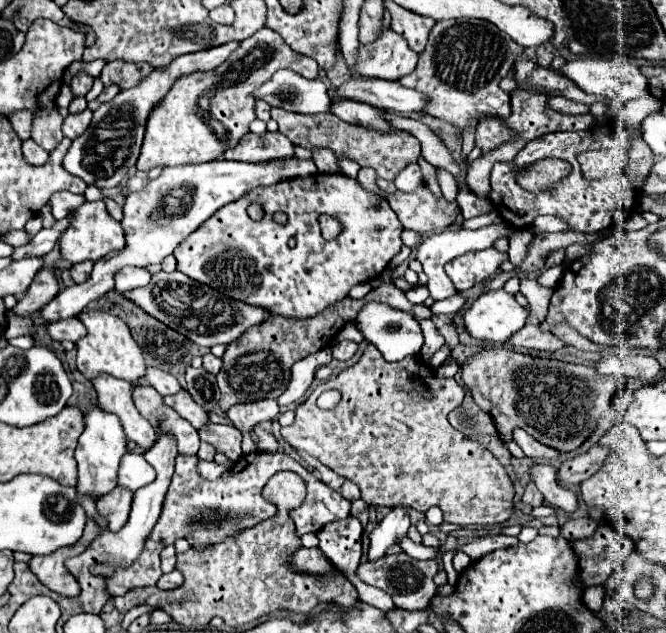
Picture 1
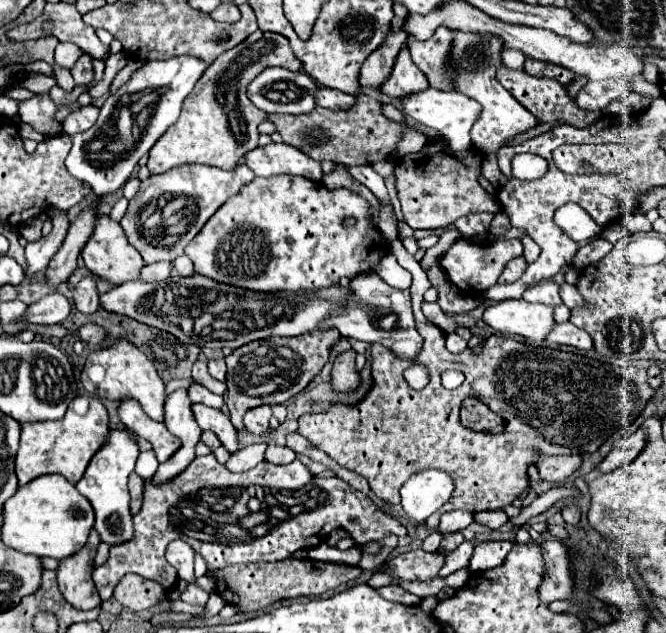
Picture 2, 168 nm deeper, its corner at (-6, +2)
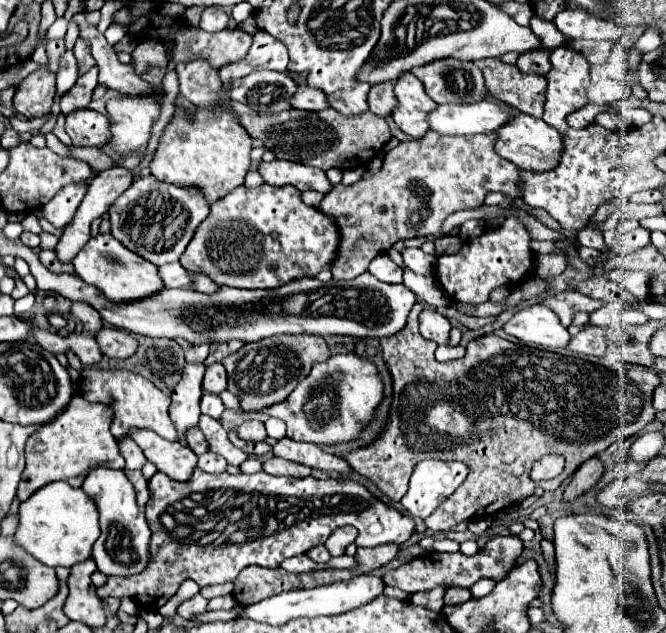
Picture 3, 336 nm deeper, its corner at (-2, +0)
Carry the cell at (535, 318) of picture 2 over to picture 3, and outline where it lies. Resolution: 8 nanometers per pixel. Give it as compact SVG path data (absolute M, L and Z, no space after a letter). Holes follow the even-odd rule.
M528 305L504 325L504 331L542 347L566 347L570 343L568 329L560 323L556 313L544 305Z

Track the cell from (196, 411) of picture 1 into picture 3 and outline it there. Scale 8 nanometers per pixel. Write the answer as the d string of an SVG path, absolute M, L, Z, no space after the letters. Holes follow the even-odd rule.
M200 415L200 425L198 425L208 441L208 449L212 453L218 453L222 455L230 465L234 467L240 467L240 463L244 463L248 459L248 455L240 449L236 449L230 439L228 439L228 433L226 429L220 425L220 421L208 417L208 415Z

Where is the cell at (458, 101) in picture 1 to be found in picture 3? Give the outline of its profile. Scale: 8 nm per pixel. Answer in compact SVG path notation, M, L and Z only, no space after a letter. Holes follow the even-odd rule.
M500 103L504 109L510 111L510 121L506 125L502 125L498 129L498 141L496 141L496 151L512 161L516 167L532 171L532 173L544 173L550 169L556 169L560 163L560 155L562 155L562 135L558 135L558 131L554 127L550 127L548 123L544 123L542 119L530 117L520 113L518 109L512 109L504 103Z

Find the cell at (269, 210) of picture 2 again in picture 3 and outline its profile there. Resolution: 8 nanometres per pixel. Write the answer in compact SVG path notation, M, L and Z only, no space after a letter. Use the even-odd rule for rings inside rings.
M238 187L210 207L208 219L196 229L196 239L180 263L192 273L204 273L218 285L240 289L272 289L294 279L314 277L330 267L338 249L338 229L332 217L306 207L296 187Z

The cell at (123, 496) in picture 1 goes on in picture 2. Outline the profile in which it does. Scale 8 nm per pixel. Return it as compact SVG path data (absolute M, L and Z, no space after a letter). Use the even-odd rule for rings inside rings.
M136 473L130 475L128 479L128 491L130 491L130 513L136 515L140 511L140 505L142 505L142 485L144 485L144 479L138 477Z

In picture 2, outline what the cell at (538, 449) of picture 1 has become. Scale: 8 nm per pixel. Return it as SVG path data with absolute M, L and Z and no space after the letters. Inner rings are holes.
M536 453L538 457L538 473L542 479L550 483L562 483L566 477L570 477L578 465L580 465L580 455L568 455L568 457L552 457L552 455L542 455Z

